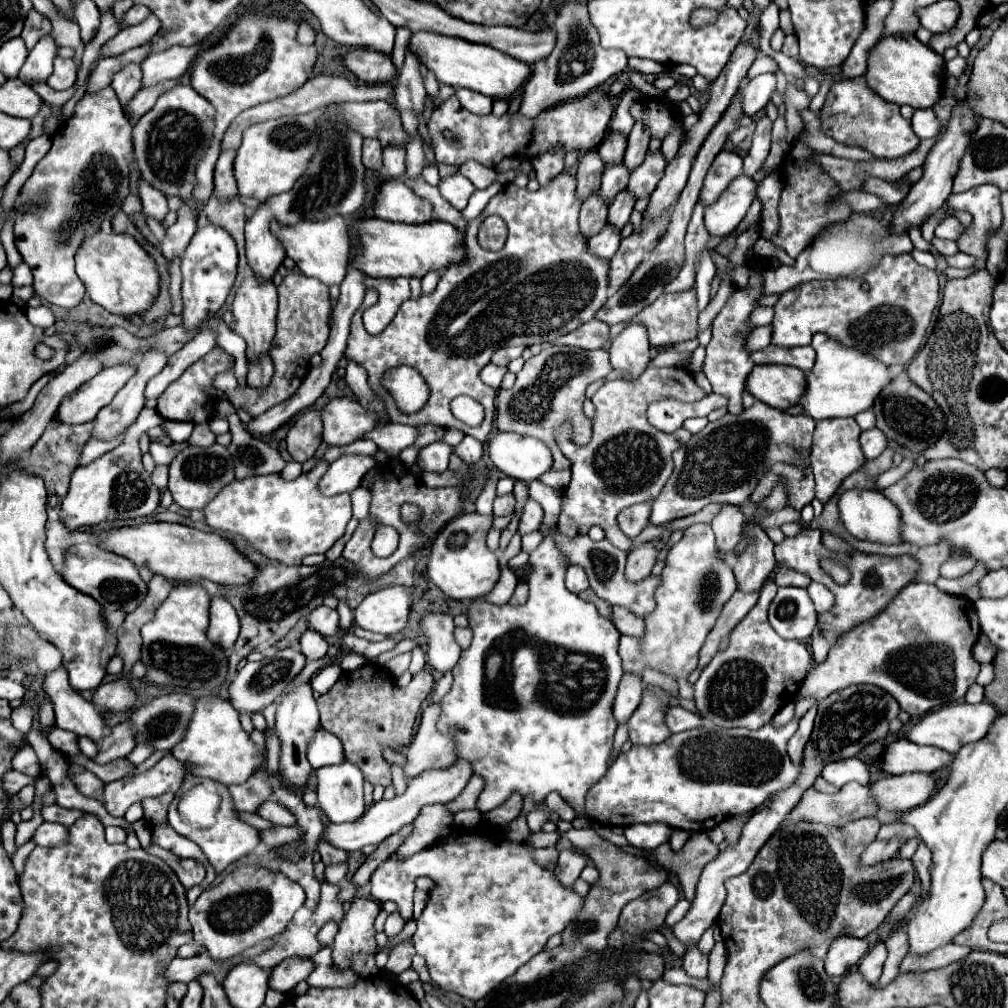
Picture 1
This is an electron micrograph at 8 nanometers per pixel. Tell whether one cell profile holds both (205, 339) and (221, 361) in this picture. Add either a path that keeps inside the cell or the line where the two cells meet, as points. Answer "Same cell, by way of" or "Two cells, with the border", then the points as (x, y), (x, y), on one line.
Two cells, with the border (157, 399), (167, 389), (169, 384), (178, 380), (179, 376), (182, 376), (183, 372), (195, 364), (195, 362), (206, 357), (216, 345)

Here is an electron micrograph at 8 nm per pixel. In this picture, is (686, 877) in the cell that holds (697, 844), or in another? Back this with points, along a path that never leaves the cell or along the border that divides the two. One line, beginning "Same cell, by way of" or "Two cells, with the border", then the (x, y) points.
Same cell, by way of (692, 861)

